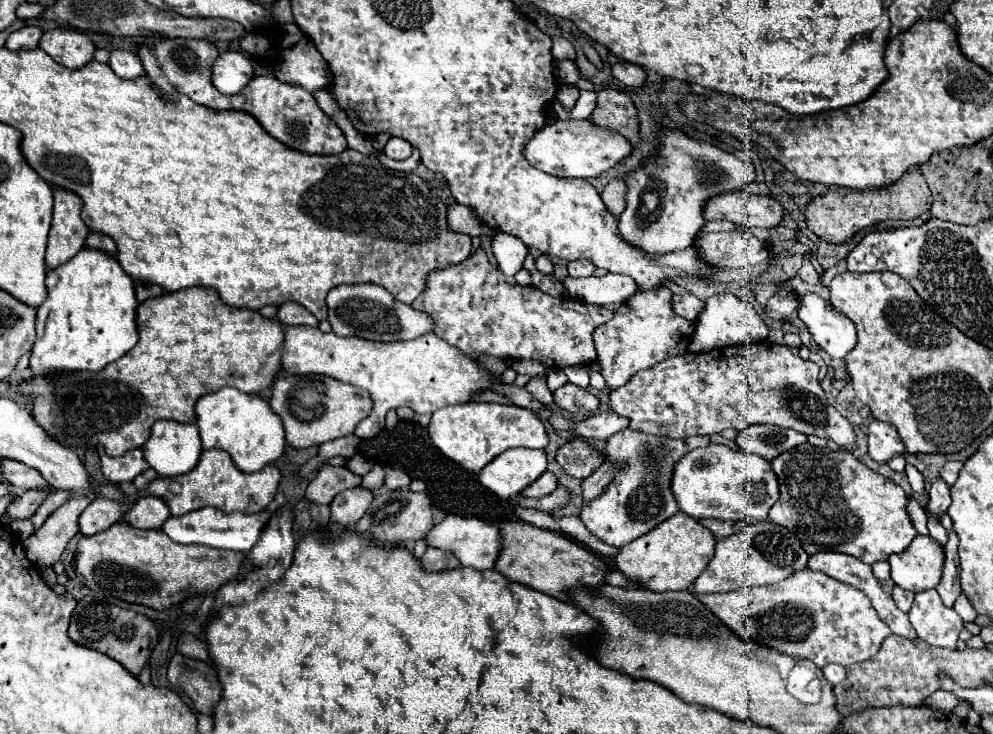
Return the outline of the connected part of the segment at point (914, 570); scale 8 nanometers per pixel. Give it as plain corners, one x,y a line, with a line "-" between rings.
917,535
907,551
901,553
901,559
903,561
893,561
893,555
889,557
891,579
899,587
919,593
939,585
945,553
941,543
937,543
933,537

